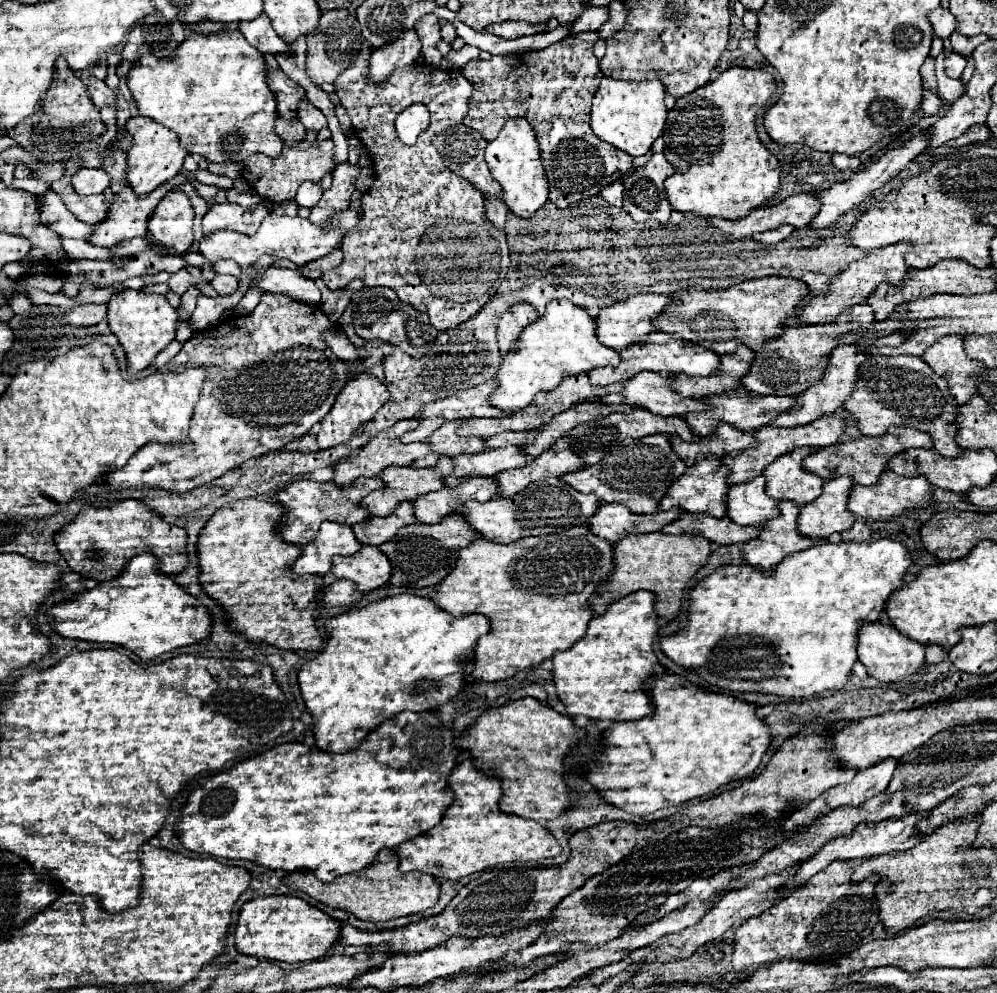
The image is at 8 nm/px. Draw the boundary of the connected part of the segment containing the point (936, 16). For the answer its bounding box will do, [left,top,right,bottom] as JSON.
[929,8,957,40]

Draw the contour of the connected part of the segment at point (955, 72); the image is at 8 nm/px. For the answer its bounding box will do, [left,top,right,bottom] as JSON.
[945,52,967,78]

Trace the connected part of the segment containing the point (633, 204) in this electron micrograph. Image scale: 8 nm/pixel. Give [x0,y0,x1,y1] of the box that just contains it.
[623,154,673,222]

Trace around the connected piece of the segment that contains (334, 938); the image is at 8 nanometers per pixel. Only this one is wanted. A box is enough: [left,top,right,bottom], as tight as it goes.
[235,896,341,964]

